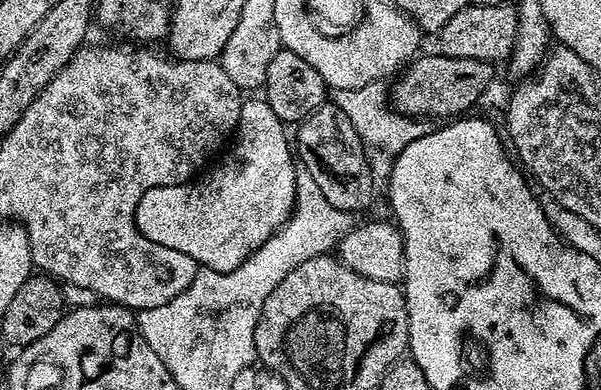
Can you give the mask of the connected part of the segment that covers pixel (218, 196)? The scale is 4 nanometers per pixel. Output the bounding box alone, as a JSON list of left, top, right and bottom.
[134,98,296,272]

